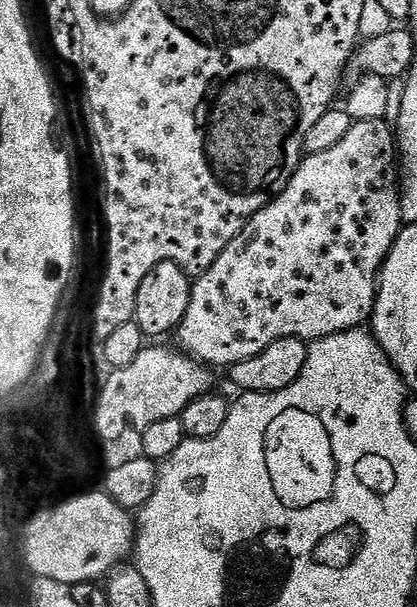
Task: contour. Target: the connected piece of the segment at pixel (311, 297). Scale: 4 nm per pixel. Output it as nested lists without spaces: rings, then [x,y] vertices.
[[[378,119],[365,122],[353,121],[350,132],[346,132],[344,139],[339,144],[334,144],[334,148],[326,148],[326,152],[307,155],[286,184],[284,191],[270,204],[266,204],[266,208],[262,208],[253,218],[249,218],[246,228],[242,228],[242,232],[238,232],[238,236],[234,236],[230,244],[226,244],[226,252],[222,252],[222,256],[214,260],[212,267],[192,282],[192,295],[190,304],[186,308],[186,316],[174,331],[174,338],[180,341],[179,349],[209,368],[217,368],[216,366],[230,368],[242,360],[250,360],[250,356],[258,356],[258,352],[270,348],[270,344],[274,344],[274,340],[279,338],[315,340],[363,327],[371,319],[372,309],[376,303],[380,269],[384,266],[390,248],[396,243],[396,237],[400,235],[401,229],[398,147],[393,127],[388,122]]]

